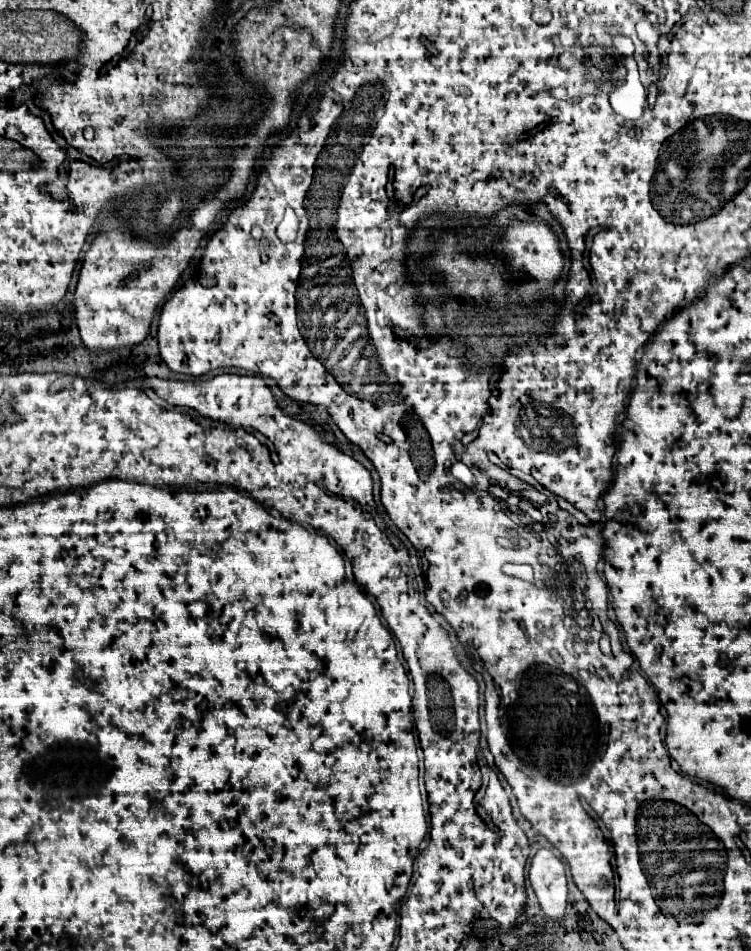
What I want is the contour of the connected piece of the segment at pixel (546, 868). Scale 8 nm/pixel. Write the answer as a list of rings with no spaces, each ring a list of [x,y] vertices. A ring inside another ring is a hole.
[[[539,850],[531,860],[529,882],[543,912],[549,918],[559,920],[565,914],[567,902],[567,878],[561,860],[555,858],[549,850]]]

